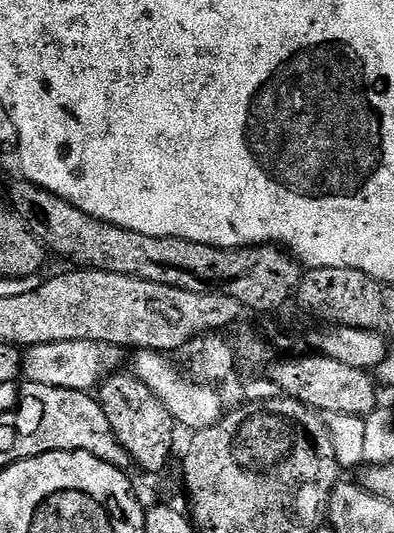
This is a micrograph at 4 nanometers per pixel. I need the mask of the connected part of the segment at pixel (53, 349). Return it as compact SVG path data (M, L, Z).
M77 340L73 342L57 342L53 344L34 345L24 350L22 354L22 376L27 377L34 386L39 384L67 390L92 392L104 378L118 370L122 350L106 342L93 340Z

